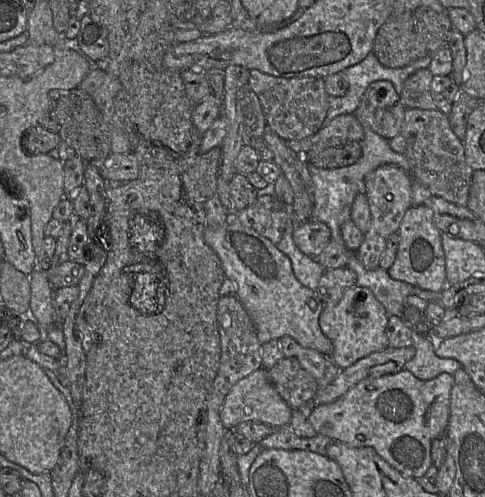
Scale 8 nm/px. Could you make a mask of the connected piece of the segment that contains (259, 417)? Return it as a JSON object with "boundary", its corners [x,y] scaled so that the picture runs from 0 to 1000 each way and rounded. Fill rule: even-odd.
{"boundary":[[[536,740],[493,765],[472,787],[454,823],[454,843],[466,865],[485,865],[501,849],[536,849],[557,859],[596,853],[602,823],[561,775],[553,748]]]}

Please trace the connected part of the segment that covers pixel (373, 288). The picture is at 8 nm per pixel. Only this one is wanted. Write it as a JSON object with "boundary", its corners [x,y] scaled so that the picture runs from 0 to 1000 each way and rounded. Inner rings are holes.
{"boundary":[[[742,523],[734,525],[736,573],[759,579],[773,600],[792,616],[798,632],[816,634],[831,642],[831,628],[839,612],[839,598],[858,594],[880,608],[907,612],[907,588],[876,584],[833,565],[810,561],[798,543],[775,539],[755,541]]]}

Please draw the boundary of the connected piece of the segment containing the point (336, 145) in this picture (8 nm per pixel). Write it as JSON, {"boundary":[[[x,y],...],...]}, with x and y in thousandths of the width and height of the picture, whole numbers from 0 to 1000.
{"boundary":[[[680,278],[645,292],[625,318],[652,336],[689,340],[732,330],[744,314],[742,286]]]}

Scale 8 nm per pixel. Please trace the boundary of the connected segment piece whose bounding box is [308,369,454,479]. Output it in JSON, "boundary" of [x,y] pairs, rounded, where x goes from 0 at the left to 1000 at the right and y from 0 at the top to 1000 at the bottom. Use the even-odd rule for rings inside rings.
{"boundary":[[[837,742],[757,761],[695,805],[649,817],[635,845],[654,873],[724,899],[765,899],[827,954],[860,964],[891,936],[891,887],[918,875],[934,771],[932,753],[874,767]]]}

